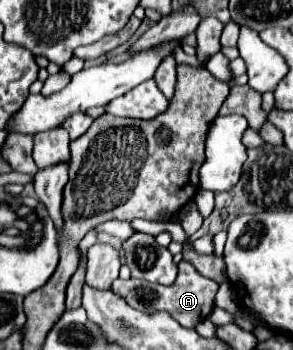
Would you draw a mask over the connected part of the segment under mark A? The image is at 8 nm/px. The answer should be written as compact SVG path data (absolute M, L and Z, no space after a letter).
M181 260L179 278L173 286L159 286L159 284L151 284L151 282L145 282L145 280L133 280L133 278L129 278L129 280L117 278L111 286L111 290L115 294L119 294L129 306L133 306L137 310L143 310L143 312L165 310L185 328L195 328L197 322L201 322L203 318L207 318L211 314L213 298L217 294L217 288L219 288L219 284L215 280L201 276L197 272L197 268L187 260Z

